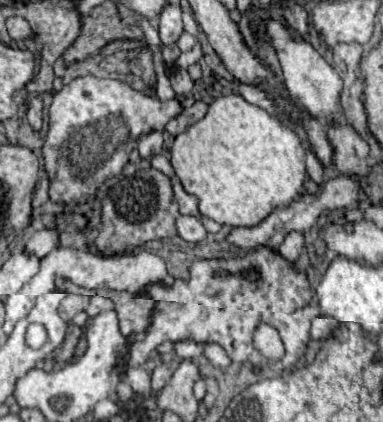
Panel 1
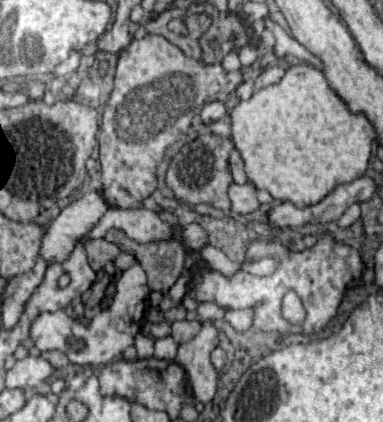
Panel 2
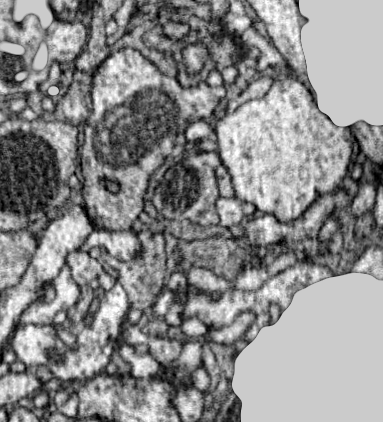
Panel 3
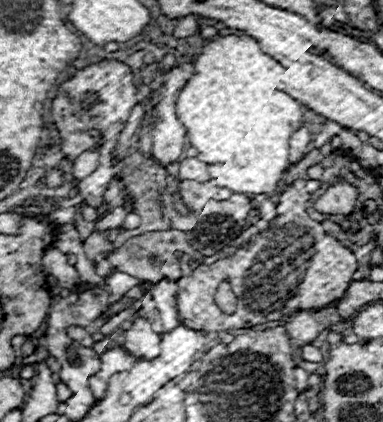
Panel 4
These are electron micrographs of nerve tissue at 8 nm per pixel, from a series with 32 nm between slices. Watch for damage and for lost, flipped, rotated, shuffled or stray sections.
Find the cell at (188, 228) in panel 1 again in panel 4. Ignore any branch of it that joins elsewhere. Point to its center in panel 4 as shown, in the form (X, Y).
(190, 166)

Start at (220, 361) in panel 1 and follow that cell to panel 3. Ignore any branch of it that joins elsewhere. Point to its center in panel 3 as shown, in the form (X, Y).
(227, 336)

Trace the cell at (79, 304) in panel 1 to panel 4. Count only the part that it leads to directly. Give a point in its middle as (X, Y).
(139, 339)

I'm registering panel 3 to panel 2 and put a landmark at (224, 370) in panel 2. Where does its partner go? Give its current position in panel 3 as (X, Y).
(209, 391)

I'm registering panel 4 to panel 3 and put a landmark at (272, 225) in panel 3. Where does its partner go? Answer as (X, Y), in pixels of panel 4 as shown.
(174, 125)

